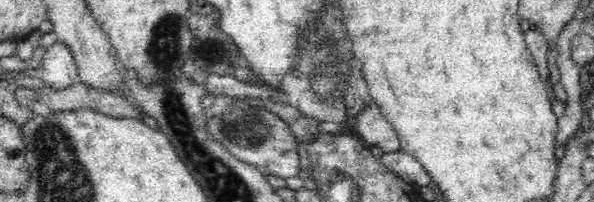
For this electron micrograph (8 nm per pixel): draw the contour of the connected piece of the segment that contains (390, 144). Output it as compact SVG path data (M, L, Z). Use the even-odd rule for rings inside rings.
M374 102L360 107L356 113L356 123L351 129L368 146L380 147L385 153L400 149L396 132Z

